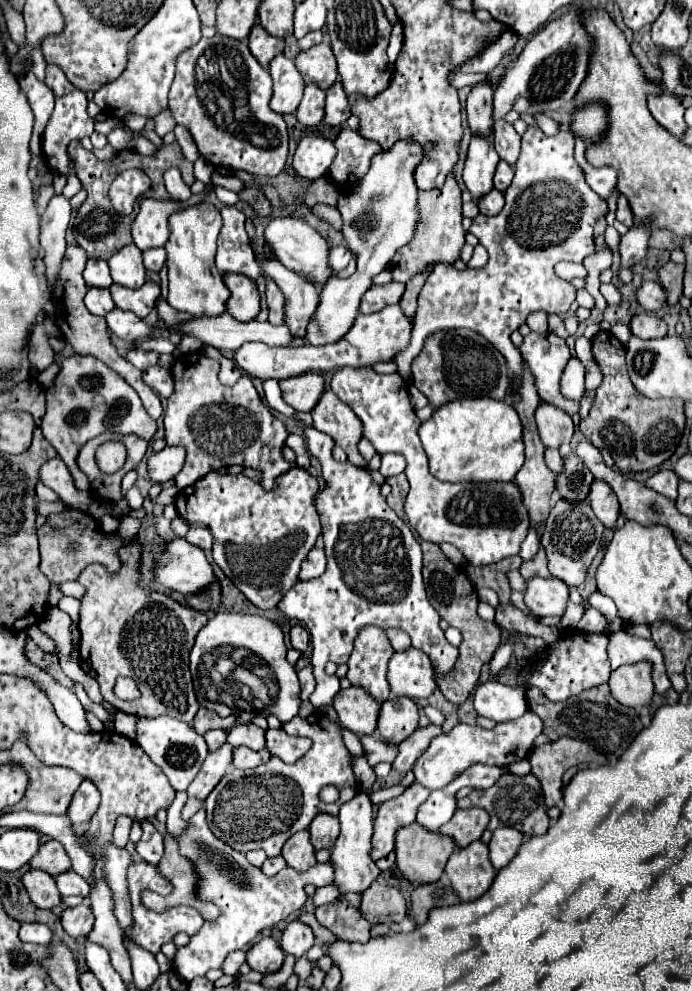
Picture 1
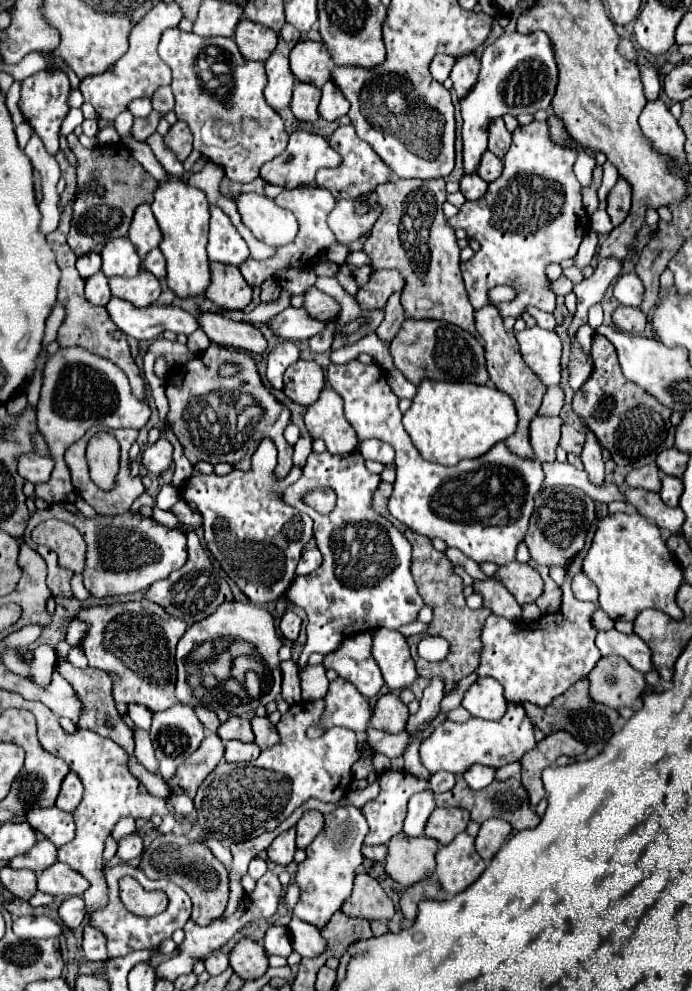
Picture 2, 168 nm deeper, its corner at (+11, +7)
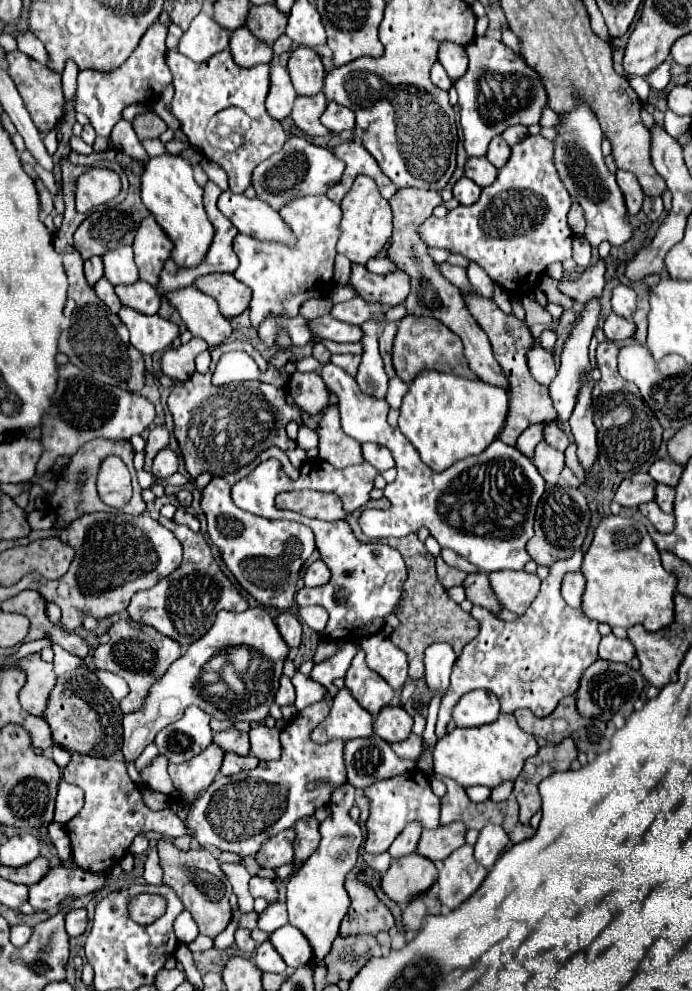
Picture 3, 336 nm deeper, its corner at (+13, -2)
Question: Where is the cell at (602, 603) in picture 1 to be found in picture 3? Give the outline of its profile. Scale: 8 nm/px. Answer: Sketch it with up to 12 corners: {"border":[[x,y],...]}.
{"border":[[567,573],[561,595],[569,607],[581,607],[585,577]]}

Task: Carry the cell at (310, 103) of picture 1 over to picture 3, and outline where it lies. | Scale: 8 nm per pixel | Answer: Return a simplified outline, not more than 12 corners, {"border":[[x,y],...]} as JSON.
{"border":[[297,97],[291,119],[311,137],[327,135],[319,121],[327,97]]}

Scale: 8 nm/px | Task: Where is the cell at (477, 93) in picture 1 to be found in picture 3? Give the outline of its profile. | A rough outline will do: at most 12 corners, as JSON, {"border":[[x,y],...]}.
{"border":[[441,45],[439,63],[455,83],[467,71],[465,47]]}

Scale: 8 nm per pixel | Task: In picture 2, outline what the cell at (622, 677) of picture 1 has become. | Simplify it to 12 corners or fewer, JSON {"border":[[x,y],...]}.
{"border":[[615,654],[587,678],[591,700],[631,708],[643,674]]}

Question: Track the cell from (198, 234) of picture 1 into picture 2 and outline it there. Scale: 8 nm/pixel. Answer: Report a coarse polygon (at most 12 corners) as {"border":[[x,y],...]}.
{"border":[[167,174],[151,208],[169,288],[209,284],[205,192]]}

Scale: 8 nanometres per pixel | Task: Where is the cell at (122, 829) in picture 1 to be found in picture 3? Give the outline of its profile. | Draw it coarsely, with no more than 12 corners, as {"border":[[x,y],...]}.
{"border":[[53,867],[29,887],[29,903],[53,909],[99,891],[105,873]]}

